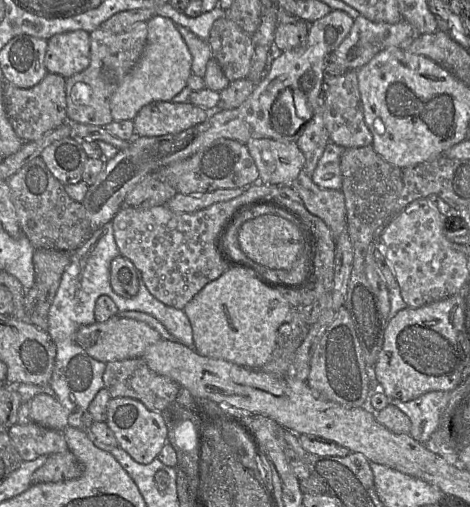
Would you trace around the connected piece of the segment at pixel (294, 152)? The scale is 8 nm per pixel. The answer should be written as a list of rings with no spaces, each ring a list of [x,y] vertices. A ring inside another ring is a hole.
[[[251,138],[245,145],[259,171],[259,182],[264,184],[291,185],[305,164],[297,141]]]

